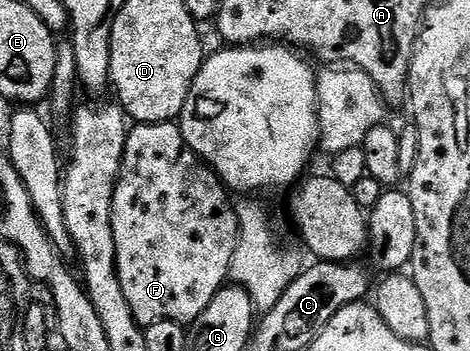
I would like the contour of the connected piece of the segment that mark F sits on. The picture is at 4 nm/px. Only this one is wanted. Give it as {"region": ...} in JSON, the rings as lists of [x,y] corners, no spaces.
{"region":[[[134,123],[129,128],[129,137],[121,159],[121,177],[117,180],[111,202],[111,234],[115,234],[115,266],[119,274],[119,282],[123,286],[123,294],[127,298],[127,306],[131,306],[131,314],[135,314],[135,318],[142,326],[164,320],[186,326],[192,325],[193,321],[199,318],[199,314],[203,314],[203,310],[207,310],[207,305],[211,302],[211,298],[215,298],[218,290],[226,287],[229,280],[231,258],[235,254],[237,245],[237,209],[234,201],[232,199],[229,201],[229,199],[231,199],[230,193],[217,177],[217,173],[185,141],[185,133],[180,123]]]}

